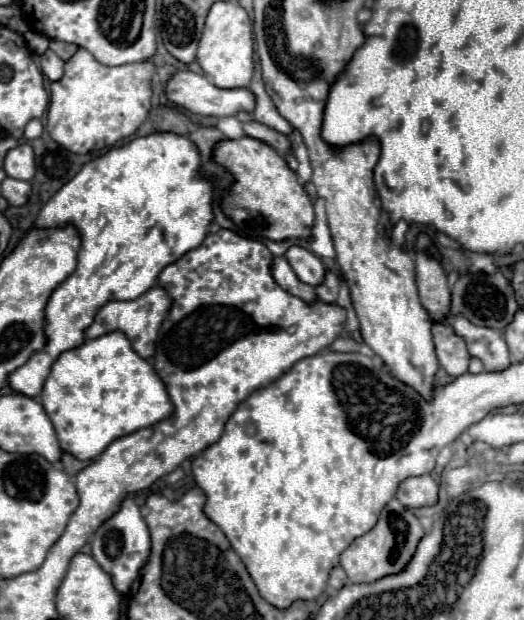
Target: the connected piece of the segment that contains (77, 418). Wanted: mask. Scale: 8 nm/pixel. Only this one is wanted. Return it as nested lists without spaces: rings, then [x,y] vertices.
[[[123,331],[85,339],[83,345],[63,351],[51,365],[41,405],[55,427],[61,449],[81,461],[97,459],[111,441],[151,427],[173,413],[173,403],[157,371],[133,351]]]

